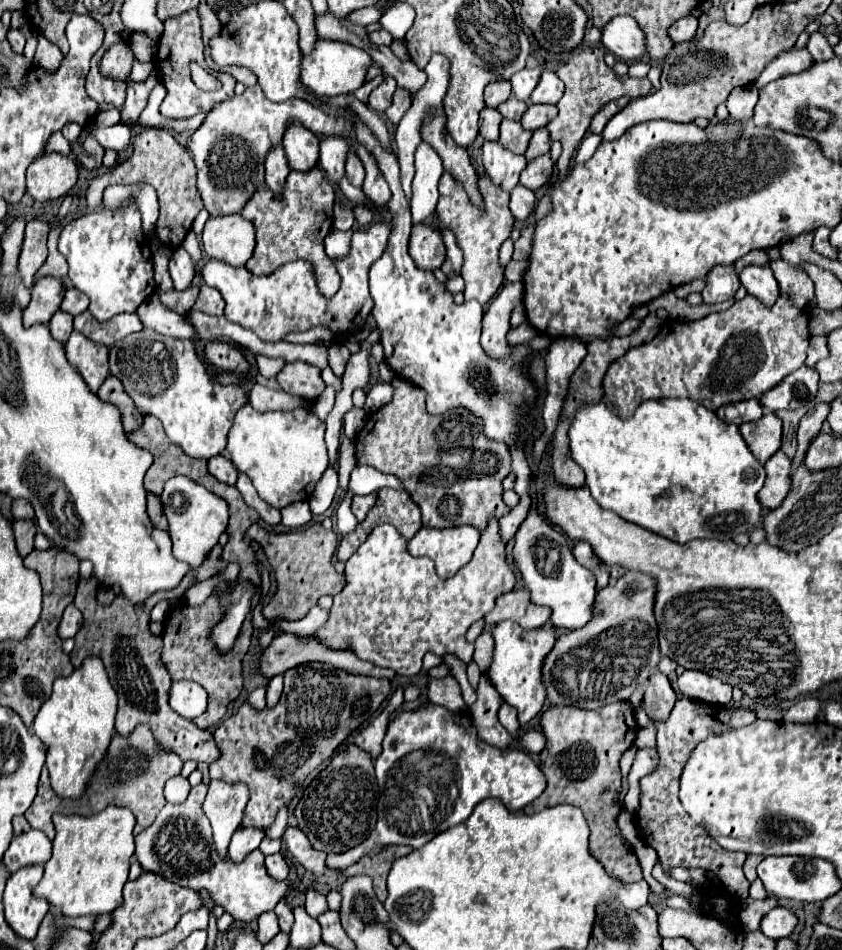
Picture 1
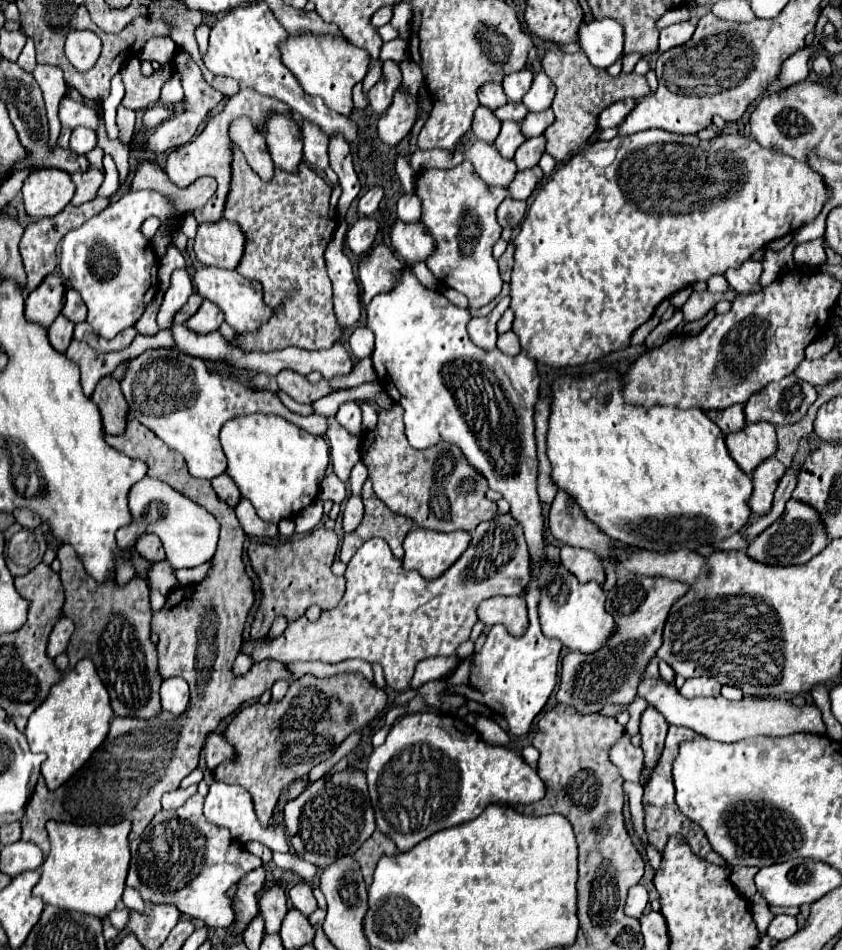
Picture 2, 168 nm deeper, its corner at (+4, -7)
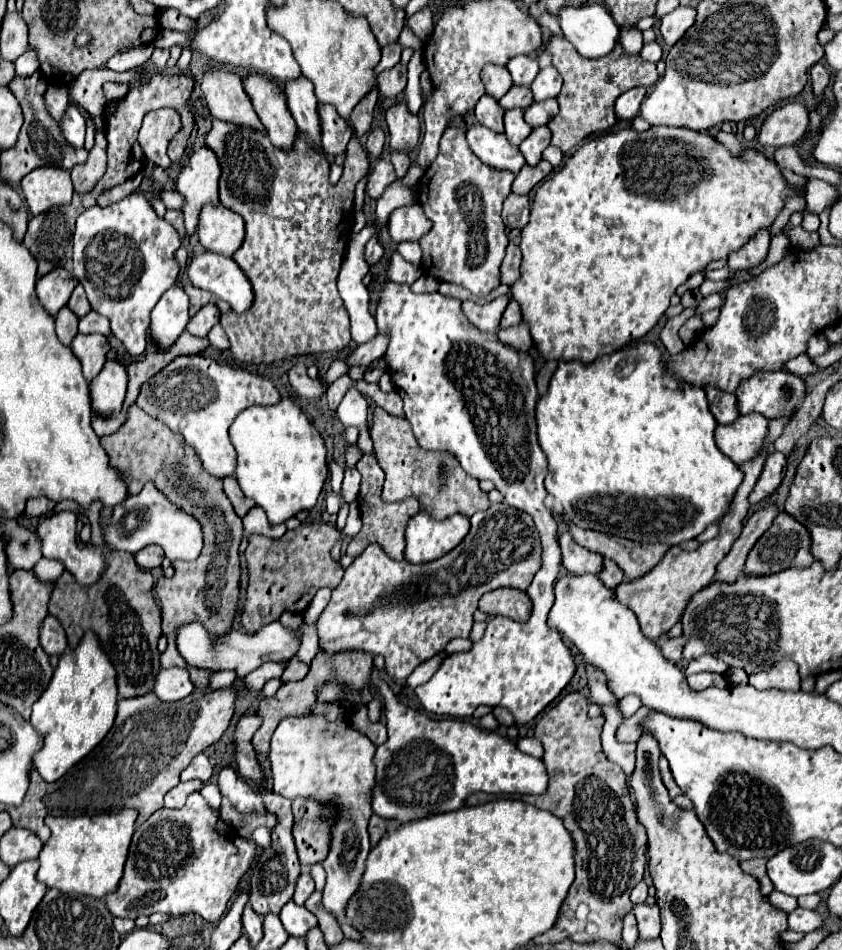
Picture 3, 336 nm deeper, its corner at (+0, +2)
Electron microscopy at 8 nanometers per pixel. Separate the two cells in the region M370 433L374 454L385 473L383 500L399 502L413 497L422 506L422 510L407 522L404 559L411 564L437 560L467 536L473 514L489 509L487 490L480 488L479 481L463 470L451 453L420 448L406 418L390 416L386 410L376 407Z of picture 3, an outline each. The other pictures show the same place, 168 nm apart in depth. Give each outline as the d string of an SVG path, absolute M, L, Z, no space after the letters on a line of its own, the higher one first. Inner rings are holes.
M376 407L370 433L374 454L385 473L383 500L399 502L413 497L419 501L422 510L438 520L453 514L463 514L470 519L473 514L489 509L491 504L487 490L480 488L479 481L463 470L460 462L451 453L420 448L414 438L411 423L406 418L390 416L386 410Z
M420 510L406 525L404 559L411 564L435 561L457 547L469 529L470 519L463 514L438 520Z

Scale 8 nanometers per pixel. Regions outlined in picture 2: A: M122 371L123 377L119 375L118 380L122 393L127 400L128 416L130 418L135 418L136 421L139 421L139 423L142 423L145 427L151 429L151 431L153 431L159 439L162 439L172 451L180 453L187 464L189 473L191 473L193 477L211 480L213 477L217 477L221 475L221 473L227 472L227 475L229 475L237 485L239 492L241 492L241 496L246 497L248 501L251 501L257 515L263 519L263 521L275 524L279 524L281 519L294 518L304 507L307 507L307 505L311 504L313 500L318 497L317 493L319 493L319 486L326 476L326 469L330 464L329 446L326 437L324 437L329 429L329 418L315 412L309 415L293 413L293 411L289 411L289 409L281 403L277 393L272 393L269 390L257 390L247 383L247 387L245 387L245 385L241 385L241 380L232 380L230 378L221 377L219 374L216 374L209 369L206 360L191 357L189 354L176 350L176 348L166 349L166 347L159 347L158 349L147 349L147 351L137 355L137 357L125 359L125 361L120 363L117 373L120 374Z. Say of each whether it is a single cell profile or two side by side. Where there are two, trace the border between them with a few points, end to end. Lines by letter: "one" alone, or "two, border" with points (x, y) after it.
A: two, border (323, 436), (276, 414), (235, 416), (219, 431), (227, 462), (226, 471)

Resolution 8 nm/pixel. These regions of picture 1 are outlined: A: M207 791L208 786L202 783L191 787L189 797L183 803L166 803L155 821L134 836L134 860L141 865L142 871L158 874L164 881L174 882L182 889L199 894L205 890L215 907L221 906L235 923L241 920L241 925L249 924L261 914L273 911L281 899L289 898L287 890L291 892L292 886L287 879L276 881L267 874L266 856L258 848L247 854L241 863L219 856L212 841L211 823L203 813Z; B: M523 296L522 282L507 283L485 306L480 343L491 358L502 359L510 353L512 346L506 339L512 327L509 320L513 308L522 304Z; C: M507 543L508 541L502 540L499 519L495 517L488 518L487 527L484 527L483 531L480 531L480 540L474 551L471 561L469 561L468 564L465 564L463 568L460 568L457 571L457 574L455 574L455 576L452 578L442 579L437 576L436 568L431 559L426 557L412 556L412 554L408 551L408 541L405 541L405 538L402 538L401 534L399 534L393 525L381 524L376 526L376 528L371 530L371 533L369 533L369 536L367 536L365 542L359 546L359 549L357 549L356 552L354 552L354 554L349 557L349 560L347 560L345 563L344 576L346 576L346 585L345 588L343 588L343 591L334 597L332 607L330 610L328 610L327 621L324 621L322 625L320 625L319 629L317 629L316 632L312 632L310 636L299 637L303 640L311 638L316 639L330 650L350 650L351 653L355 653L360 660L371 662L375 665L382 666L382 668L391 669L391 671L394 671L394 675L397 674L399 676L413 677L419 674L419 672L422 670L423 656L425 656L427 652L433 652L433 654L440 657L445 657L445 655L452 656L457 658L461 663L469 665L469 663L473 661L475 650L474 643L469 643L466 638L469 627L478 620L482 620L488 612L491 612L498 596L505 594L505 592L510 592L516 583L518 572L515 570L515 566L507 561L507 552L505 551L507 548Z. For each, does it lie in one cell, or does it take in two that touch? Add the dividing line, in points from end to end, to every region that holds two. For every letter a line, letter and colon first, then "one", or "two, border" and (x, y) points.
A: one
B: one
C: one

